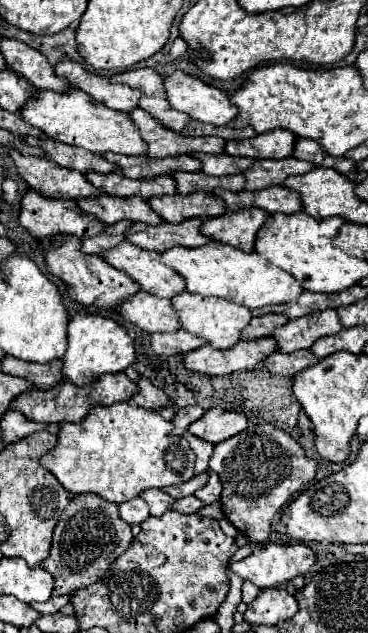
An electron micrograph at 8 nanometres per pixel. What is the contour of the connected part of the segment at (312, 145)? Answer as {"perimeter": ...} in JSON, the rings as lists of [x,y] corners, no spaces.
{"perimeter":[[[298,138],[296,146],[294,146],[294,158],[298,160],[308,160],[316,166],[328,166],[334,168],[336,158],[326,154],[314,140],[306,140],[306,138]]]}

